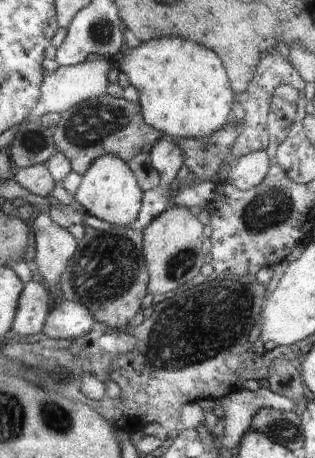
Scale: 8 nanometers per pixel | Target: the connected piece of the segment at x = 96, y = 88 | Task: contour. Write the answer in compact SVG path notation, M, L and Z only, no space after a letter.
M98 56L93 61L86 61L78 65L61 66L54 74L47 76L43 86L43 99L40 100L40 104L36 106L36 110L28 116L27 120L40 120L42 116L46 116L50 112L63 114L86 103L87 100L106 96L108 86L110 86L108 74L114 66L113 59L104 56Z

